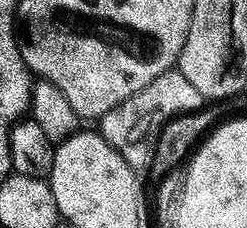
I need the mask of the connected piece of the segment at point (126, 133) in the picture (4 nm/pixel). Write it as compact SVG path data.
M171 69L155 76L147 88L139 88L135 96L127 96L115 108L111 108L99 119L99 133L123 160L135 171L148 171L153 164L155 156L155 144L159 140L159 132L172 118L177 118L180 114L192 114L204 107L207 100L183 76L179 69Z

